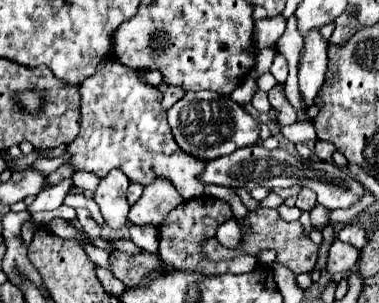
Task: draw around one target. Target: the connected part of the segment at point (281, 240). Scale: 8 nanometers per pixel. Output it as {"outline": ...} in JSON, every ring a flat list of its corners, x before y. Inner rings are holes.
{"outline":[[258,209,258,211,250,211,244,217,244,223,250,227,250,231,248,233,242,231,242,241,236,249,226,249,216,237,212,237,212,239,206,239,200,243,204,257,210,261,226,261,226,259,236,259,240,255,254,255,258,259,258,265,264,265,264,267,284,265,292,273,310,273,314,269,316,259,318,259,318,245,304,233,304,227,300,221,288,223,288,221,280,219,276,209],[268,249,276,251,276,259,272,263,260,261,260,251,268,251]]}

